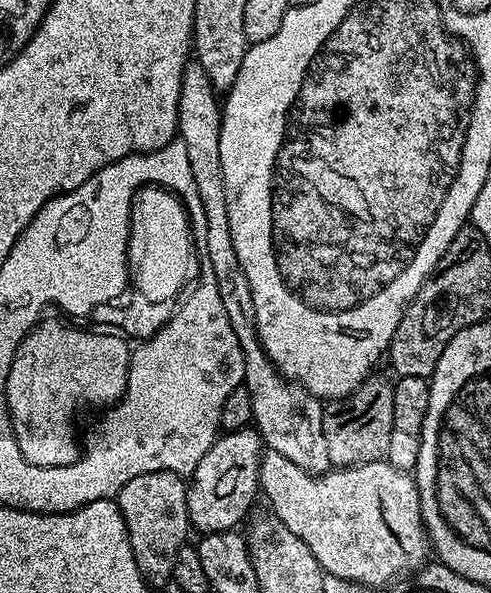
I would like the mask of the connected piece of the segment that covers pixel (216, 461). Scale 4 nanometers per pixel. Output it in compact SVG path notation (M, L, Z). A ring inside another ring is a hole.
M252 426L244 427L241 431L231 431L222 434L203 453L203 458L199 465L195 465L192 475L188 476L185 492L187 493L187 517L189 518L190 528L201 535L210 535L220 531L232 531L240 528L246 522L245 514L253 505L253 498L258 498L259 488L259 461L263 444L260 434Z

